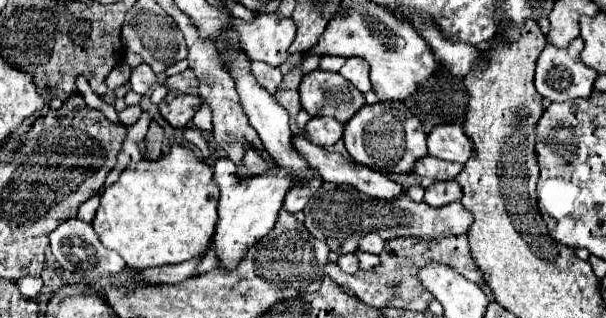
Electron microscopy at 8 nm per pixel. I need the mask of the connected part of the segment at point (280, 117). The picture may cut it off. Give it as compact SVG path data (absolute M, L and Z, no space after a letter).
M228 45L226 55L232 57L232 65L230 65L232 71L230 71L230 73L232 73L232 77L236 79L236 89L238 89L238 95L240 95L240 103L242 103L242 107L244 107L248 119L250 119L250 125L258 131L258 135L260 135L260 139L262 139L266 151L274 157L274 163L276 163L286 175L300 177L300 179L308 179L308 183L298 183L298 185L294 185L292 191L288 191L286 199L284 199L286 211L298 213L298 211L302 211L302 209L306 207L306 203L308 203L310 197L318 191L318 187L324 185L324 179L322 179L322 177L318 175L318 171L304 159L304 155L300 155L300 151L296 151L296 147L292 147L292 137L294 137L294 135L292 135L290 125L288 125L288 113L286 113L284 107L280 107L280 105L276 103L276 99L274 99L266 89L262 89L262 87L256 83L252 71L250 71L250 61L246 59L246 55L240 53L234 45Z

